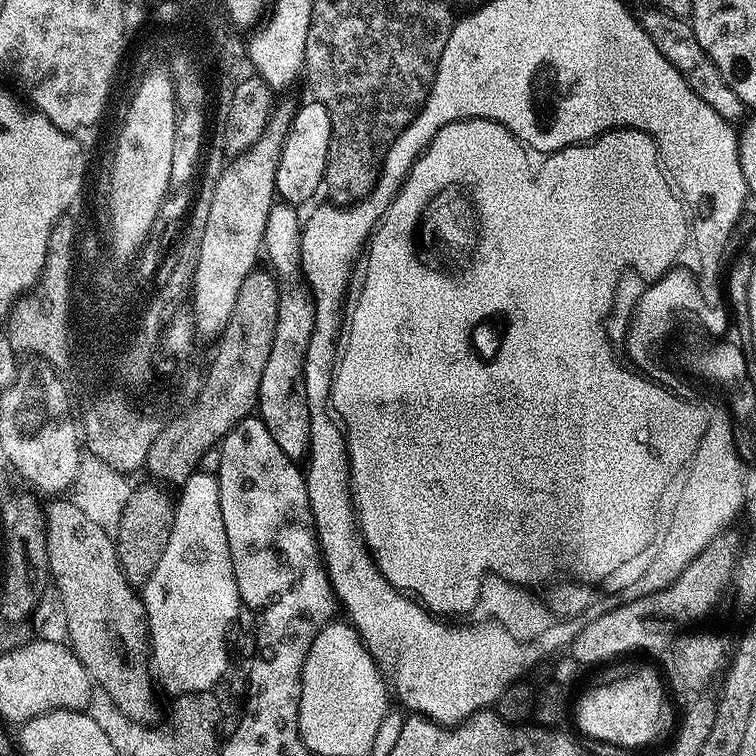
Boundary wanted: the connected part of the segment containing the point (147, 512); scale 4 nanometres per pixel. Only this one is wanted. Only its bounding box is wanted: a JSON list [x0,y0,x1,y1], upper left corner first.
[116,482,176,586]

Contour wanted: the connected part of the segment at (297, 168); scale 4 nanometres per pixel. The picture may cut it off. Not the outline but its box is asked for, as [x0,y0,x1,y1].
[276,99,330,206]

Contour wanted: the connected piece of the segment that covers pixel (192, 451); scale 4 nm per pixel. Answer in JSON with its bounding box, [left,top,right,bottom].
[146,270,280,486]

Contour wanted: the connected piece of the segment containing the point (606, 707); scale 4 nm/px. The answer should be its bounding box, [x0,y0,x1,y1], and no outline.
[576,668,665,748]

